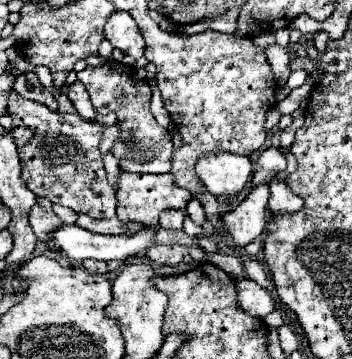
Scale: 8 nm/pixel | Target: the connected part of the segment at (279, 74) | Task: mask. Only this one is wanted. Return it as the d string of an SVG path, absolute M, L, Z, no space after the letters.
M273 44L273 46L267 46L265 48L265 54L267 54L267 58L269 58L269 64L271 64L271 68L273 68L273 74L275 74L275 78L277 78L277 82L279 84L285 84L287 82L287 78L289 78L289 48L281 48L281 46L277 46L277 44Z

